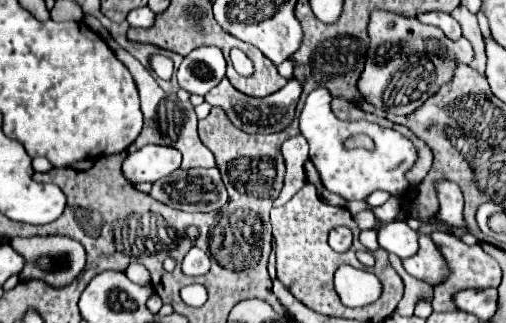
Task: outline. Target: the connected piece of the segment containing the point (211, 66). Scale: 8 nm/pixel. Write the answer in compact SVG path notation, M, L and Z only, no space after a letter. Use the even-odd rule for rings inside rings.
M199 46L191 54L187 54L177 70L177 82L189 94L207 94L213 86L217 86L225 76L225 58L217 46Z

